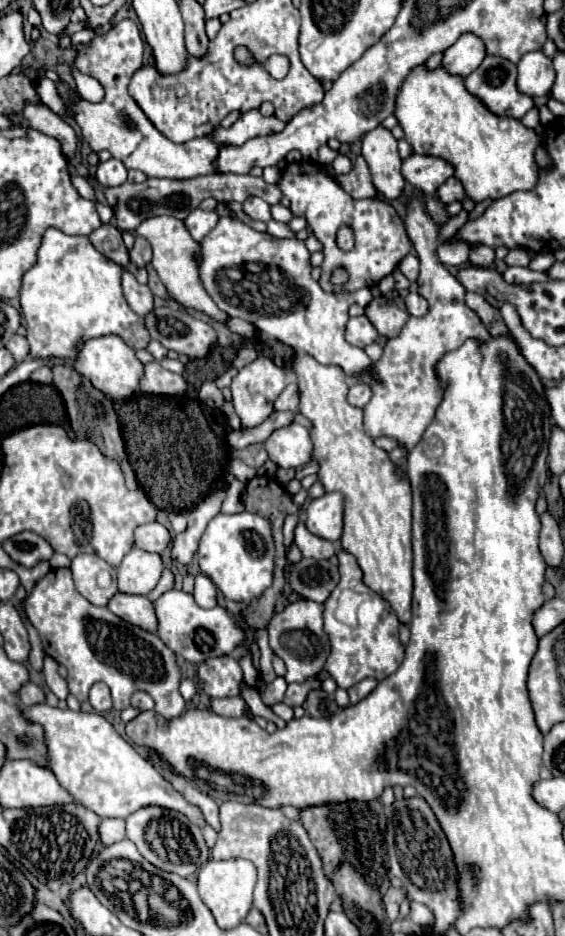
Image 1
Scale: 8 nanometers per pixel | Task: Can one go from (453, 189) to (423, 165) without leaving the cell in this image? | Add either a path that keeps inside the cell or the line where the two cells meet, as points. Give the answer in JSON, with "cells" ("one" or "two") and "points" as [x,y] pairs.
{"cells":"two","points":[[435,196],[437,190],[449,178],[452,178],[455,175]]}

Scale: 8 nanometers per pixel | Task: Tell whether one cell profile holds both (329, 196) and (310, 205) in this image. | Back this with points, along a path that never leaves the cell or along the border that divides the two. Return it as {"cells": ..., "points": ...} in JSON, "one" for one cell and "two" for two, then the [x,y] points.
{"cells":"one","points":[[320,201]]}

